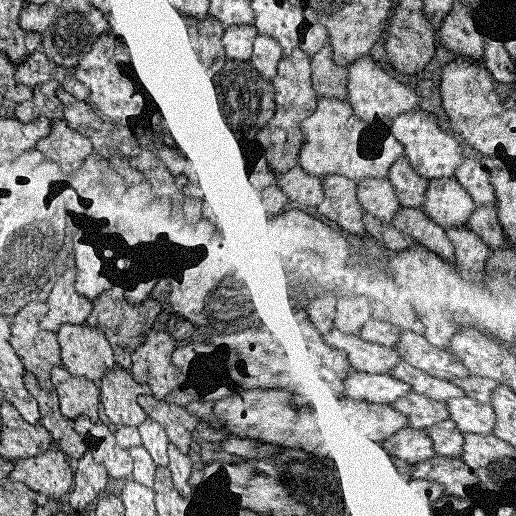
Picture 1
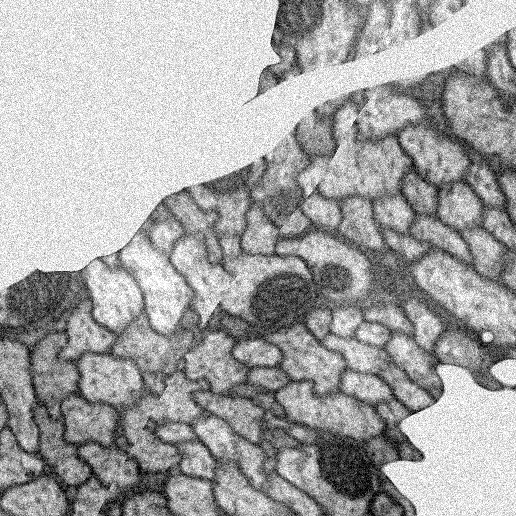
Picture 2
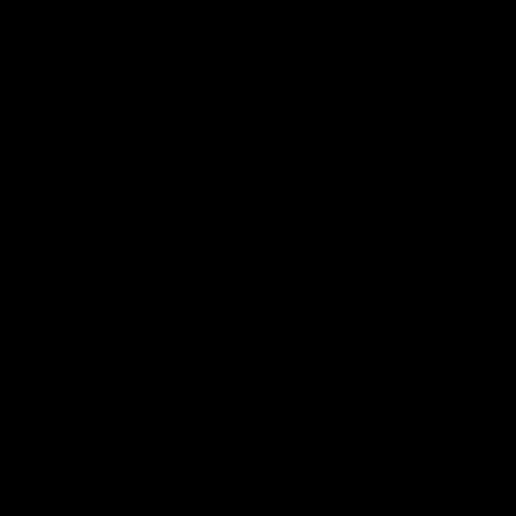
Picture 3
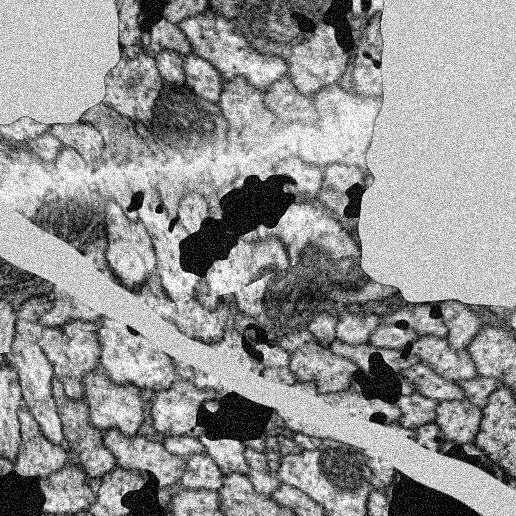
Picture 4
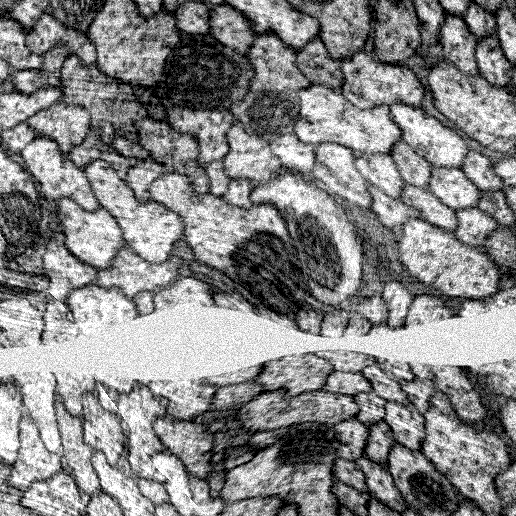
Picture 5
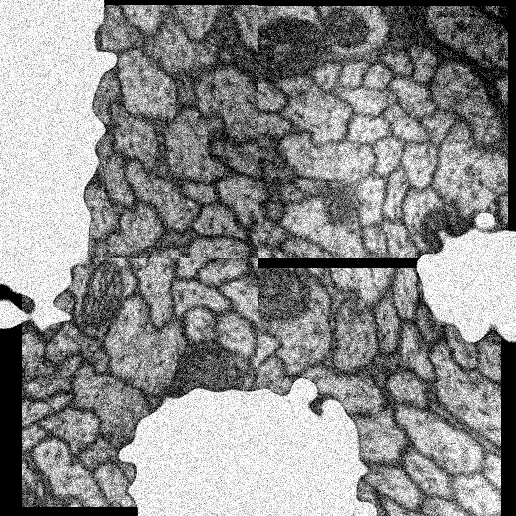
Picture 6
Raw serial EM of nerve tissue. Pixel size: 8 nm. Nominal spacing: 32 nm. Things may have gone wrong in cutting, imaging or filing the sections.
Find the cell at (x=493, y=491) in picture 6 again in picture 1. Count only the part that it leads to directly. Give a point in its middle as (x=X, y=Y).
(x=445, y=203)

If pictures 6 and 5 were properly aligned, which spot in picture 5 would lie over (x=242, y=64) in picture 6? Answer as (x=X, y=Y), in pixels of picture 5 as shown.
(x=199, y=278)

